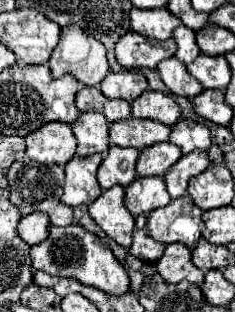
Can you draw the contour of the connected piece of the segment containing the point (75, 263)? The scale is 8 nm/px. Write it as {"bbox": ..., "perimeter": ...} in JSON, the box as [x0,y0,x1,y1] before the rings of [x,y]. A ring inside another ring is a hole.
{"bbox":[30,224,130,296],"perimeter":[[[72,224],[72,226],[64,226],[64,228],[50,228],[50,236],[32,246],[30,248],[30,258],[32,258],[32,266],[36,270],[44,270],[50,276],[58,276],[58,278],[78,278],[82,284],[98,288],[110,296],[122,296],[130,290],[130,278],[126,268],[114,258],[112,250],[104,246],[104,242],[84,230],[80,224]]]}

